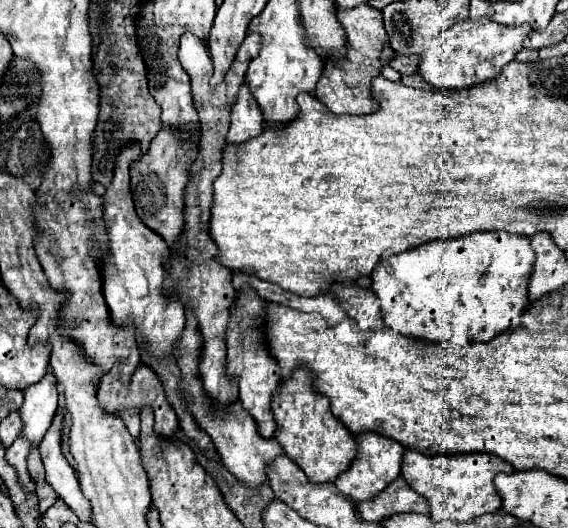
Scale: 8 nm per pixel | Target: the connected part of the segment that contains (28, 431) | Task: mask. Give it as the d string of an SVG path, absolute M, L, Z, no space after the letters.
M47 373L43 383L25 389L23 391L25 401L19 409L21 421L23 421L23 431L21 437L29 441L29 445L39 445L51 427L51 421L57 413L57 385L55 377Z

